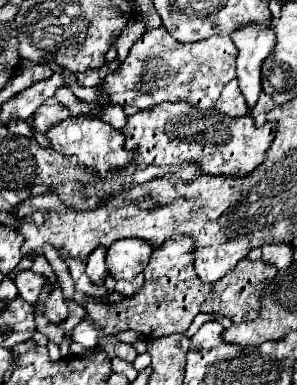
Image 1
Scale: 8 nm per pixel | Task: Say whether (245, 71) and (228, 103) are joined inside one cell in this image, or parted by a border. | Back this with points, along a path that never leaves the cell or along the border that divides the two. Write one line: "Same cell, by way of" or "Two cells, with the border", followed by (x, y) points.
Two cells, with the border (236, 78), (238, 80), (240, 89), (242, 90), (242, 93), (244, 94), (244, 97), (246, 98), (246, 101), (248, 102), (248, 105), (251, 108)

